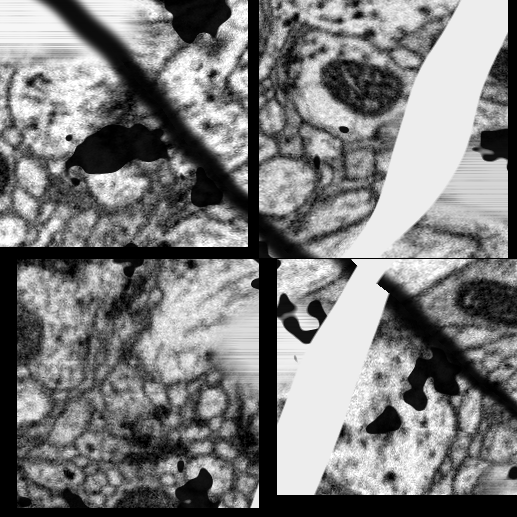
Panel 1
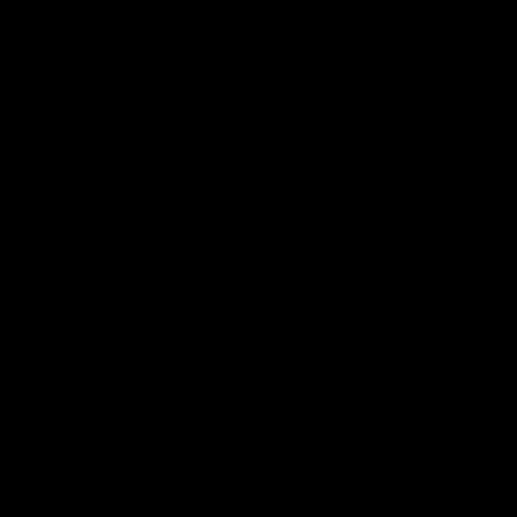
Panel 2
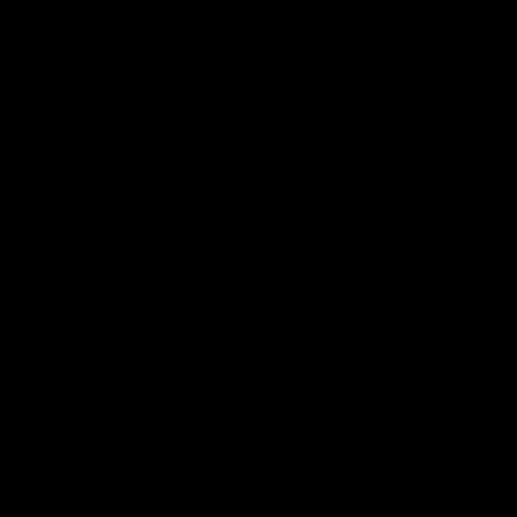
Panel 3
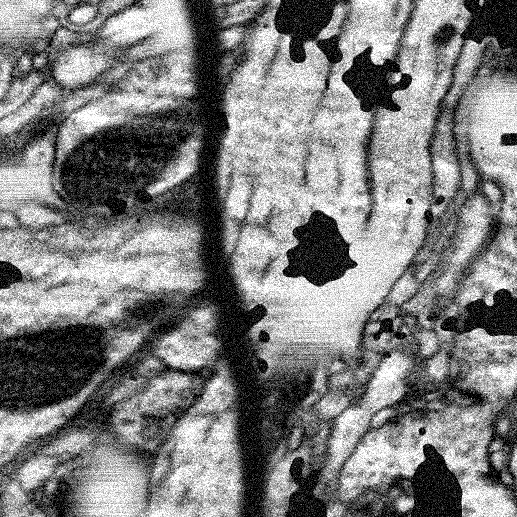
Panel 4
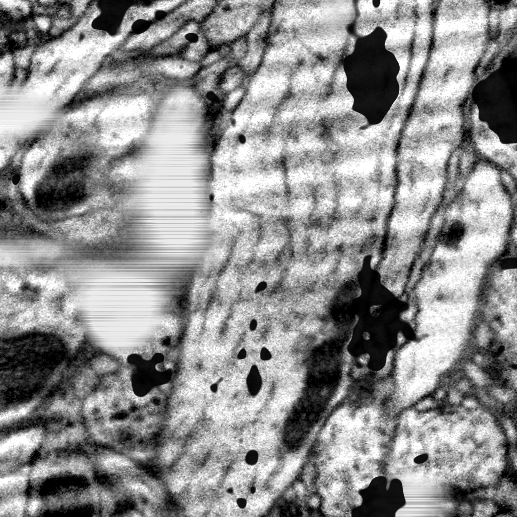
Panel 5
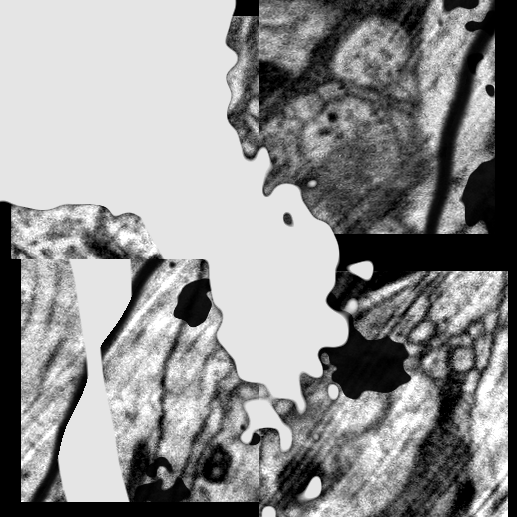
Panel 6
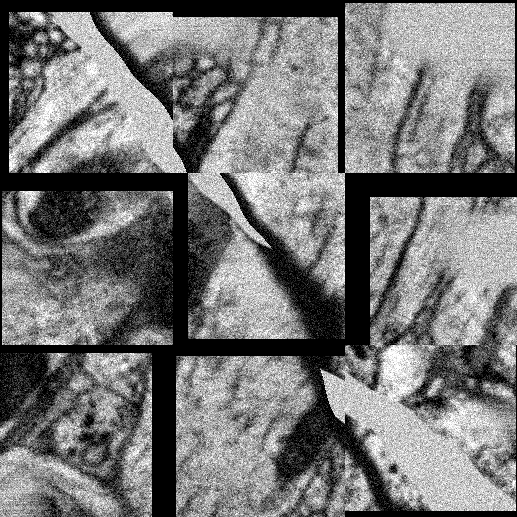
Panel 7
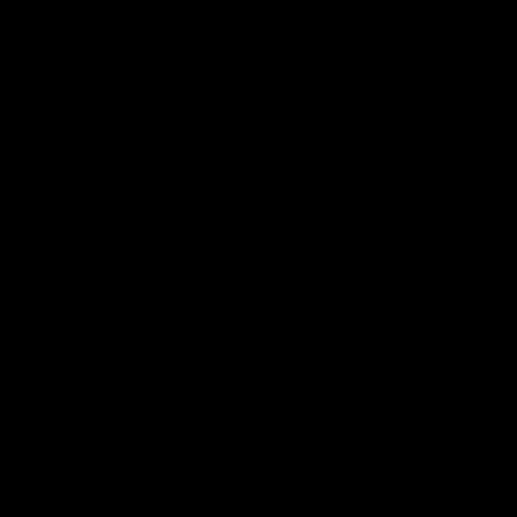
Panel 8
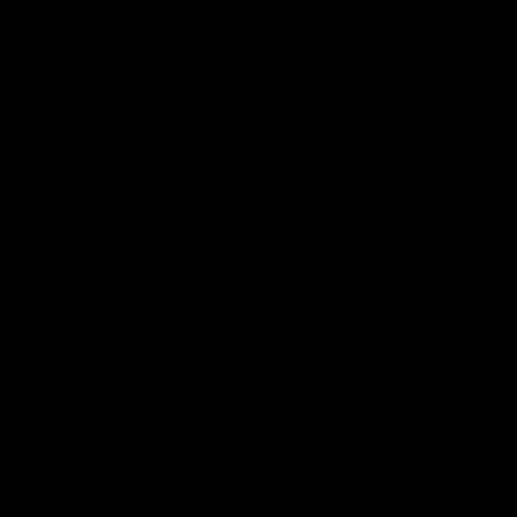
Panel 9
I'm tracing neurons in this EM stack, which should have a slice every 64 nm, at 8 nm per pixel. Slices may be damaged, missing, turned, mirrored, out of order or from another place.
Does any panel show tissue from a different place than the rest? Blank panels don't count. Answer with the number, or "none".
1

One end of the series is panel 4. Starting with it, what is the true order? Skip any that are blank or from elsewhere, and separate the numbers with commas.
4, 7, 5, 6

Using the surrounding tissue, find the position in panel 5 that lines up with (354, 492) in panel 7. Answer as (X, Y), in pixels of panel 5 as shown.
(353, 494)

